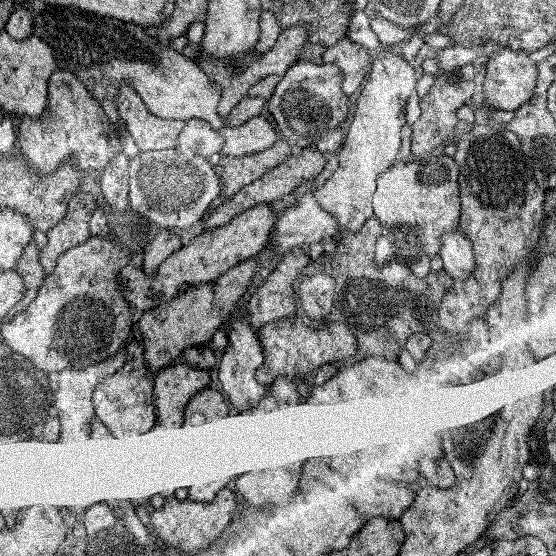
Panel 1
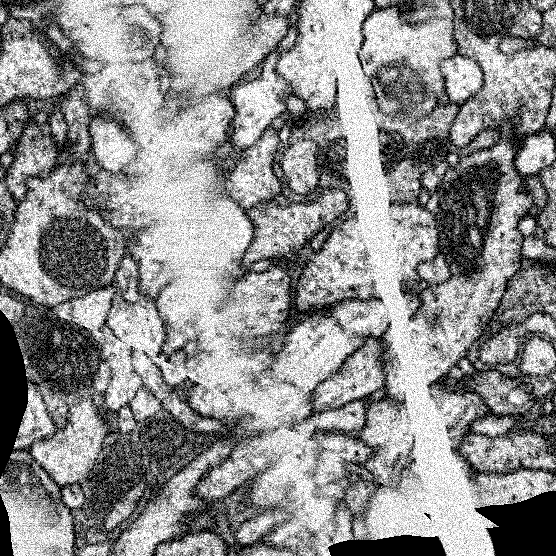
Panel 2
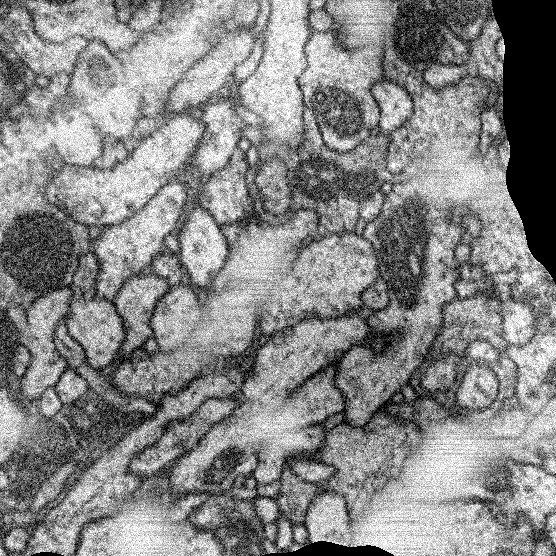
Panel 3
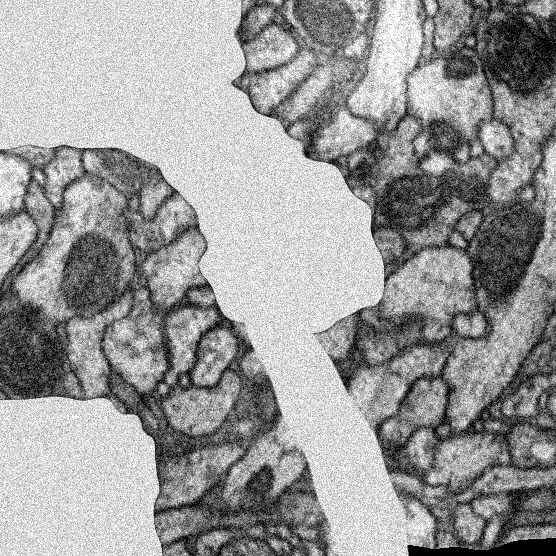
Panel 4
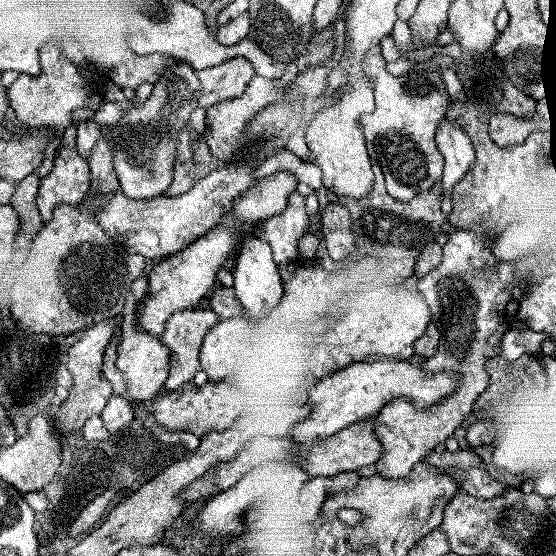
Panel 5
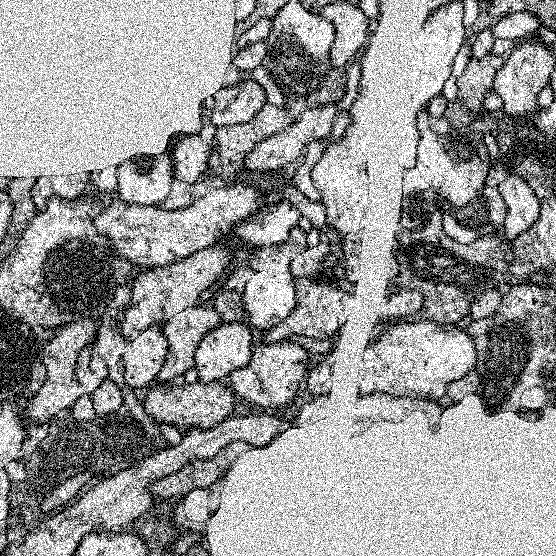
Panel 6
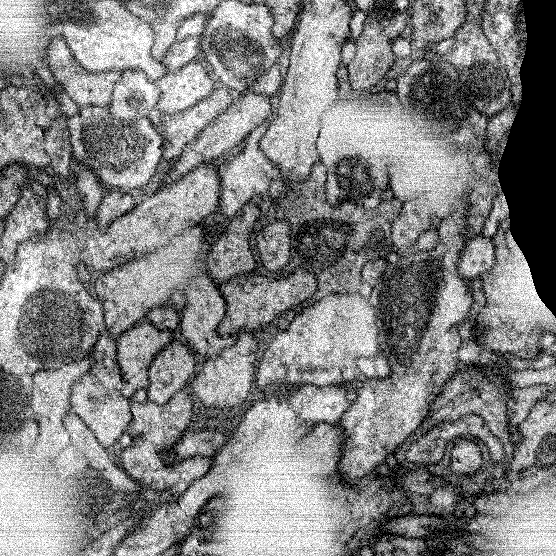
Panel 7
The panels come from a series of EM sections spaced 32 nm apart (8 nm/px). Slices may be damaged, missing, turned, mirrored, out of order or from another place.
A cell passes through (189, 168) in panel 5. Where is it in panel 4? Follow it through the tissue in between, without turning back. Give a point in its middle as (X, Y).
(155, 193)

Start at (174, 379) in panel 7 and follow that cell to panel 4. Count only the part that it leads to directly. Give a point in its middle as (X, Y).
(219, 348)

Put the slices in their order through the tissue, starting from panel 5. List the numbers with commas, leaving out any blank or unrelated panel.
5, 6, 3, 2, 7, 1, 4

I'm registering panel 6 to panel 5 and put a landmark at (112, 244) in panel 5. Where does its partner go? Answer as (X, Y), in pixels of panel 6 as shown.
(101, 247)

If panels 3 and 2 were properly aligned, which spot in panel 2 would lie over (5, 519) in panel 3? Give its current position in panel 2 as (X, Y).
(82, 537)

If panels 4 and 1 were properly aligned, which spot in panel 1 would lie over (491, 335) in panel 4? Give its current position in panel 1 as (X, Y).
(459, 490)

